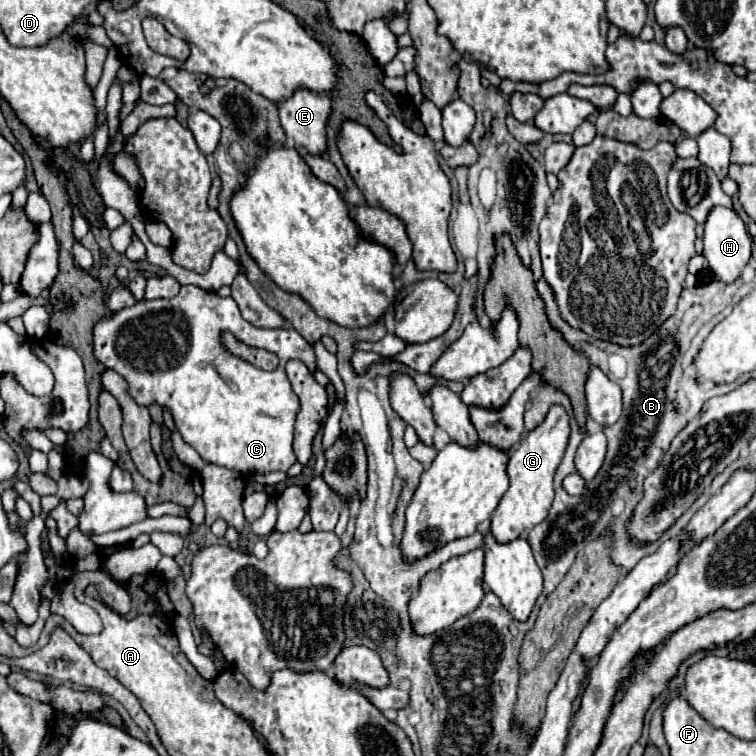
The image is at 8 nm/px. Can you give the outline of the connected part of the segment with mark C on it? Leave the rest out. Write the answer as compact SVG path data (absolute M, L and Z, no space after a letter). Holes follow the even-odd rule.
M182 286L178 296L170 300L140 300L132 308L124 308L118 314L100 320L94 328L94 354L106 368L116 370L128 380L130 394L138 404L150 406L152 402L158 402L160 406L170 408L178 432L206 462L228 470L240 470L242 474L286 472L296 462L292 436L300 402L290 386L284 366L288 360L302 360L310 372L316 372L314 348L296 330L256 328L242 318L232 298L228 306L228 300L216 292L206 292L198 286ZM228 330L246 346L278 350L280 366L274 372L264 372L230 354L222 344L222 334Z

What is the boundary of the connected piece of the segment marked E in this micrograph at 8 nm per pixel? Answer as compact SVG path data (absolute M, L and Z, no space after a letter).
M298 90L292 98L278 104L282 128L296 148L308 154L326 154L326 124L330 118L330 100L310 90Z

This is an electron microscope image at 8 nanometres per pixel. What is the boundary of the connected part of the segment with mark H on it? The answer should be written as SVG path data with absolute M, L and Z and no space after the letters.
M716 206L704 224L704 256L708 260L708 268L712 270L712 274L724 284L732 284L748 264L750 248L752 248L752 240L740 216L732 208Z

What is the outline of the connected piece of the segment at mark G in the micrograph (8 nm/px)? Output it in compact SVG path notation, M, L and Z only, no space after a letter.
M552 406L546 420L530 434L526 434L516 448L510 450L512 454L512 458L508 460L510 486L490 518L490 534L492 538L496 538L496 542L500 544L512 542L546 518L554 500L552 478L564 456L568 434L570 434L570 424L566 412L562 410L562 406Z

